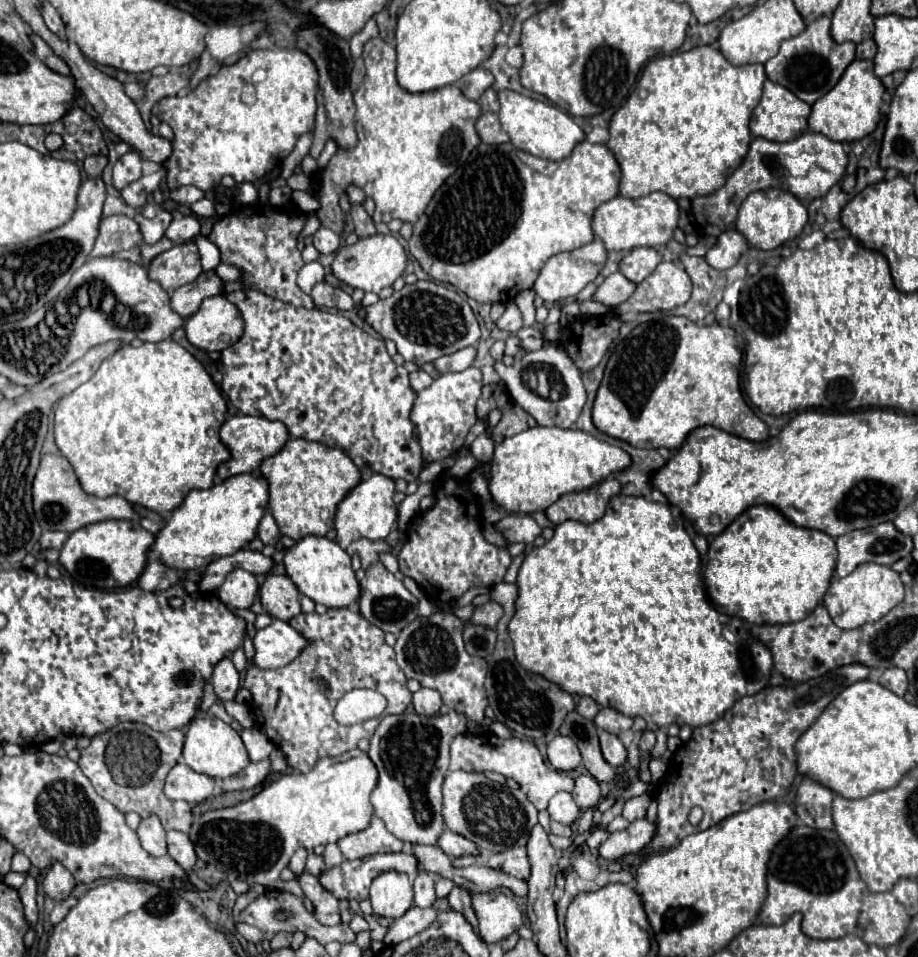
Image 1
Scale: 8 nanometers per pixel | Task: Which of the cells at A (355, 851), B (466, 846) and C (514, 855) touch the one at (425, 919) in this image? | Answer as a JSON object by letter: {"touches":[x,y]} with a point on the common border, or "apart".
{"A":"apart","B":"apart","C":"apart"}

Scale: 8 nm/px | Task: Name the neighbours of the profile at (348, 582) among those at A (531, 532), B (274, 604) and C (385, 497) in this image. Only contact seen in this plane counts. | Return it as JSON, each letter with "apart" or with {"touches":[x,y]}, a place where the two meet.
{"A":"apart","B":{"touches":[293,582]},"C":{"touches":[338,544]}}

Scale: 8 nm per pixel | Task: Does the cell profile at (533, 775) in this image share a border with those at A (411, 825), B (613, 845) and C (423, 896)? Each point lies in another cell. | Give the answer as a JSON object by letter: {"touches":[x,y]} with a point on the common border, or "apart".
{"A":{"touches":[449,757]},"B":"apart","C":"apart"}

